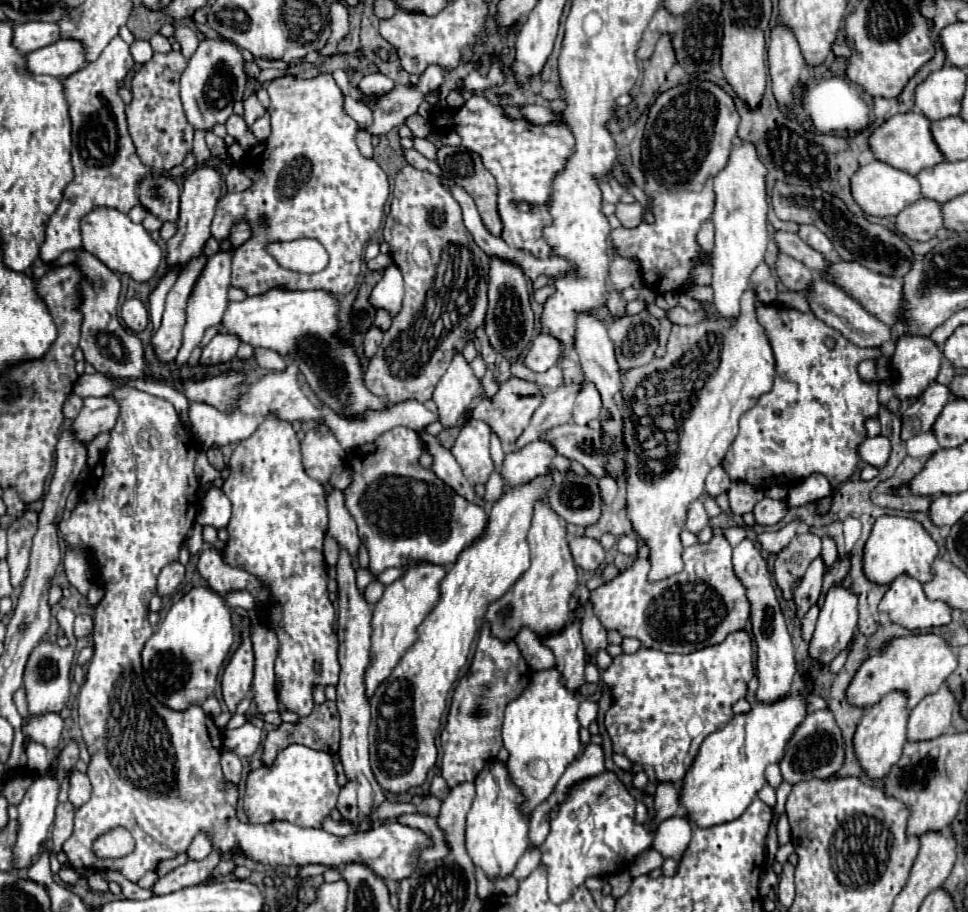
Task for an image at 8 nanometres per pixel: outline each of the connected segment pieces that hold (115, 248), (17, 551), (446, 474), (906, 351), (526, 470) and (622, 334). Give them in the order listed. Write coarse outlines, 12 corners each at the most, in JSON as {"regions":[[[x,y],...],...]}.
{"regions":[[[99,206],[81,218],[83,248],[147,282],[161,248],[127,214]],[[25,512],[7,528],[11,586],[21,586],[37,514]],[[421,434],[433,454],[433,472],[473,502],[475,490],[435,436]],[[901,336],[889,368],[899,400],[917,398],[939,374],[941,350]],[[543,440],[505,454],[499,474],[519,486],[545,474],[557,450]],[[649,312],[609,324],[623,372],[645,366],[659,324]]]}

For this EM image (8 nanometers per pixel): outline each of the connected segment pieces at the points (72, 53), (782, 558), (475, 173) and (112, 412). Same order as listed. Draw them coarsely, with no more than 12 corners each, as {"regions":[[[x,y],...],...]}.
{"regions":[[[59,40],[25,56],[31,74],[67,78],[87,66],[83,46]],[[795,536],[777,554],[773,578],[793,598],[807,566],[821,554],[821,538]],[[443,146],[437,164],[473,200],[485,228],[501,234],[497,186],[481,158]],[[111,396],[85,398],[71,434],[89,444],[119,416]]]}

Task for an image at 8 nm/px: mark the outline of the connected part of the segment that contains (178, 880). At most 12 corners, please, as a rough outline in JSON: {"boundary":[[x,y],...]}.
{"boundary":[[213,850],[201,862],[187,862],[159,878],[155,896],[197,886],[219,864]]}

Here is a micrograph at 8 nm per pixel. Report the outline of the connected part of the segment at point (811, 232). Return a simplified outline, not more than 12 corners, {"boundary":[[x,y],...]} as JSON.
{"boundary":[[801,226],[799,236],[817,252],[831,254],[831,240],[817,226]]}

